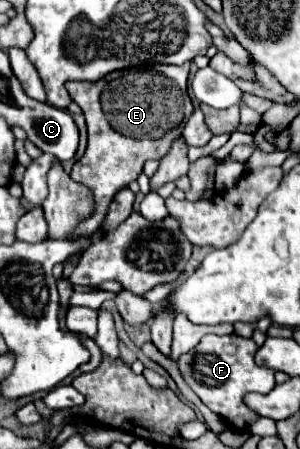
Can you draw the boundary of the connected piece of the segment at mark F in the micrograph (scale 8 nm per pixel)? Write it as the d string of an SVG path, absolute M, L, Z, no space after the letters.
M205 335L195 349L179 359L179 371L187 385L213 413L221 415L221 419L229 427L239 431L243 431L257 419L257 415L243 403L243 397L251 391L269 393L275 387L275 373L271 369L257 367L253 361L255 353L257 345L253 339L245 339L239 335Z

